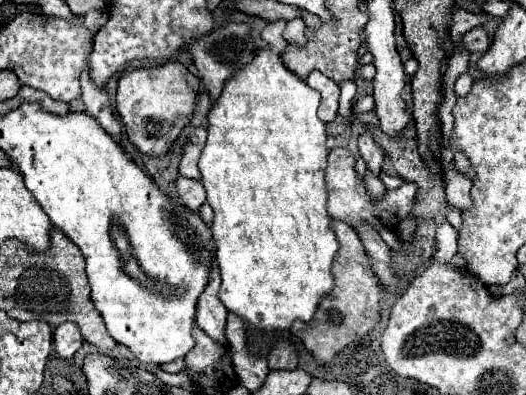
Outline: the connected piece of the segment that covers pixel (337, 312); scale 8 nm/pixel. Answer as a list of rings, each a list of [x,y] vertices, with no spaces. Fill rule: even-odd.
[[[333,220],[333,230],[341,244],[335,260],[333,260],[333,278],[335,288],[321,300],[315,318],[309,324],[297,322],[291,332],[305,344],[305,350],[313,354],[313,358],[321,364],[333,362],[333,358],[343,352],[347,346],[363,340],[381,320],[381,284],[375,276],[371,262],[365,254],[365,248],[351,226],[345,222]]]

